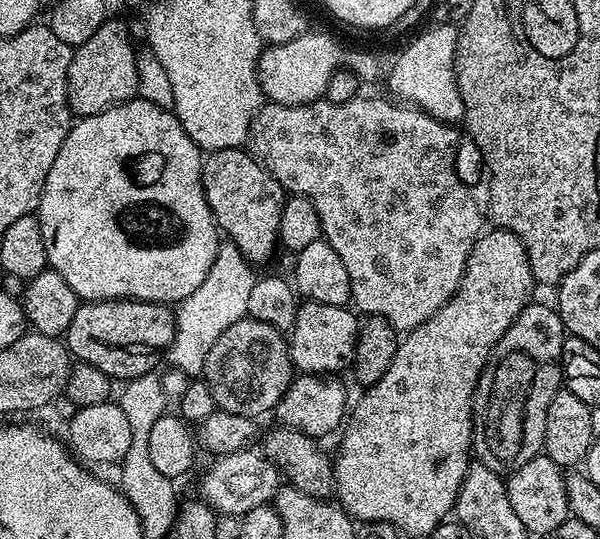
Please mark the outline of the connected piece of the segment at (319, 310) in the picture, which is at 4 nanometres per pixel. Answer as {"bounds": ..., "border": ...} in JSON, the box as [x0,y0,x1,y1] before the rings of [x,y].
{"bounds":[288,300,359,374],"border":[[[305,300],[298,307],[297,317],[288,333],[289,357],[301,374],[341,374],[353,363],[357,352],[359,316],[349,306],[327,306],[323,302]]]}

